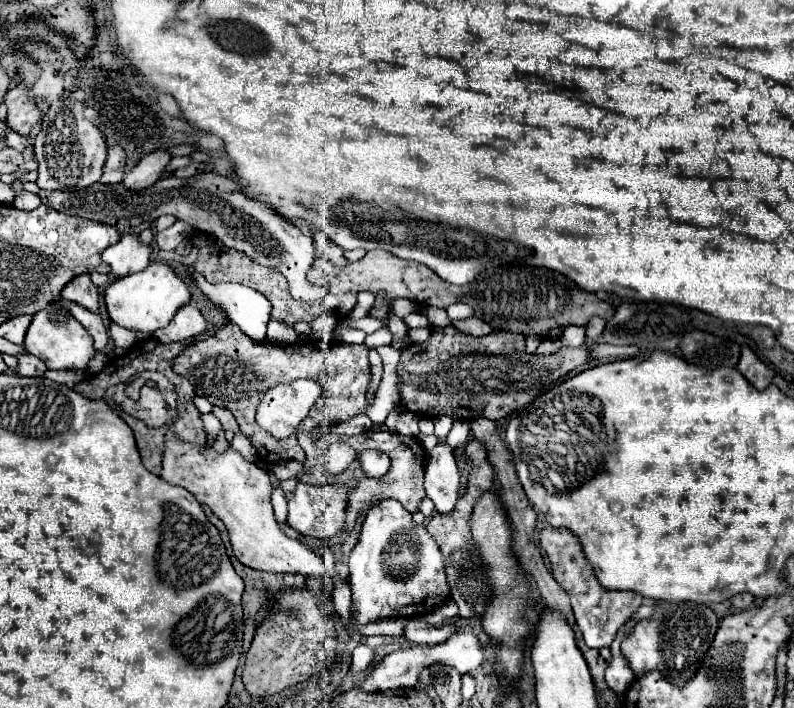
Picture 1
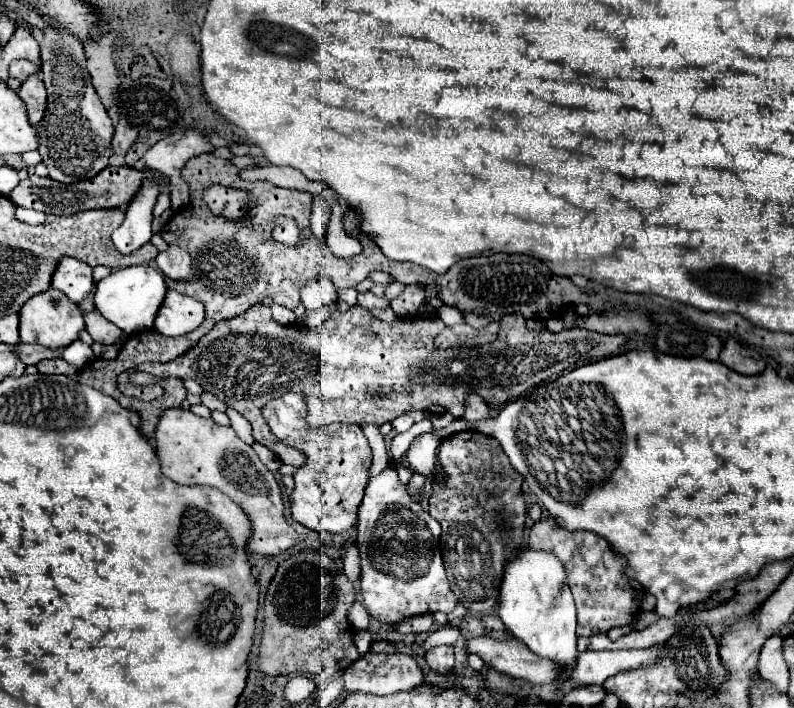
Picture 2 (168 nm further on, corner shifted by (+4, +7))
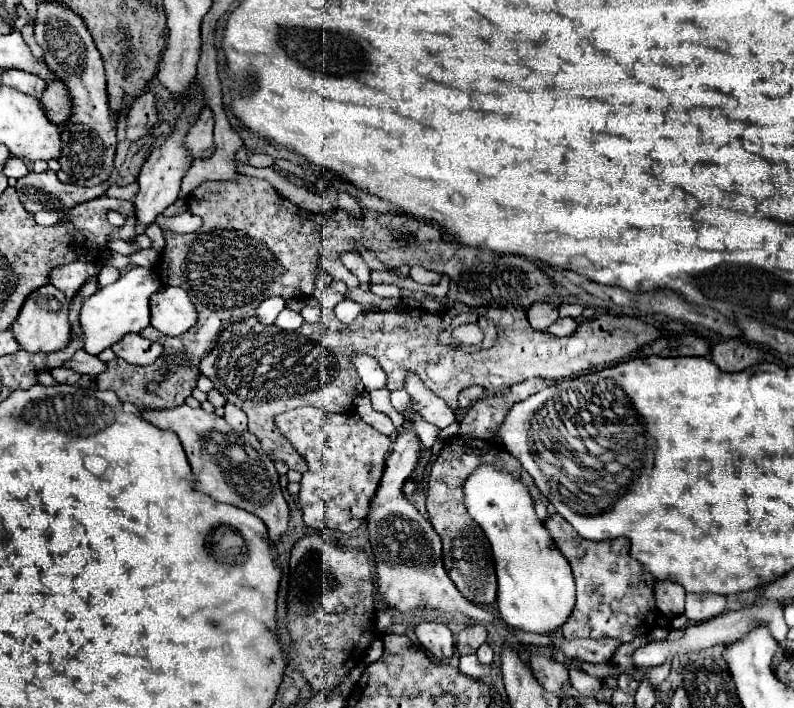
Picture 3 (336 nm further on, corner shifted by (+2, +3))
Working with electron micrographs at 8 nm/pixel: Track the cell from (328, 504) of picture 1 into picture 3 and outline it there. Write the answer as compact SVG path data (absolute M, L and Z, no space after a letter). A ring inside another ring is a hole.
M298 407L276 417L276 427L306 459L308 471L300 481L302 519L308 527L352 533L366 519L370 501L384 471L390 437L366 425L356 413L328 413L318 407Z

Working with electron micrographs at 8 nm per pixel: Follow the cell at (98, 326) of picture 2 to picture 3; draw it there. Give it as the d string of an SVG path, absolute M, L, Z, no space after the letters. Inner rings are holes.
M134 333L124 335L110 349L116 353L116 357L124 359L130 365L152 365L162 355L160 343L146 341L144 337L134 335Z

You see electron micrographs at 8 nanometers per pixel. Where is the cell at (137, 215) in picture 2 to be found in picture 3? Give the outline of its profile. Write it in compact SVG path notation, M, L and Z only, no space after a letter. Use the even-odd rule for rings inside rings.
M196 83L196 97L198 97L198 103L186 103L184 107L184 113L180 115L180 121L176 123L176 129L174 133L158 147L150 153L150 157L146 159L146 163L142 165L142 171L140 171L140 177L138 177L138 185L140 185L140 191L134 199L134 207L136 207L136 219L140 225L144 227L150 227L158 215L162 215L162 211L172 205L176 199L178 199L178 191L180 191L180 181L182 177L186 175L188 167L192 165L192 159L186 155L184 147L182 147L182 141L184 141L184 135L186 131L190 129L190 125L196 121L200 109L204 107L204 101L202 101L202 95L200 95L200 87Z

